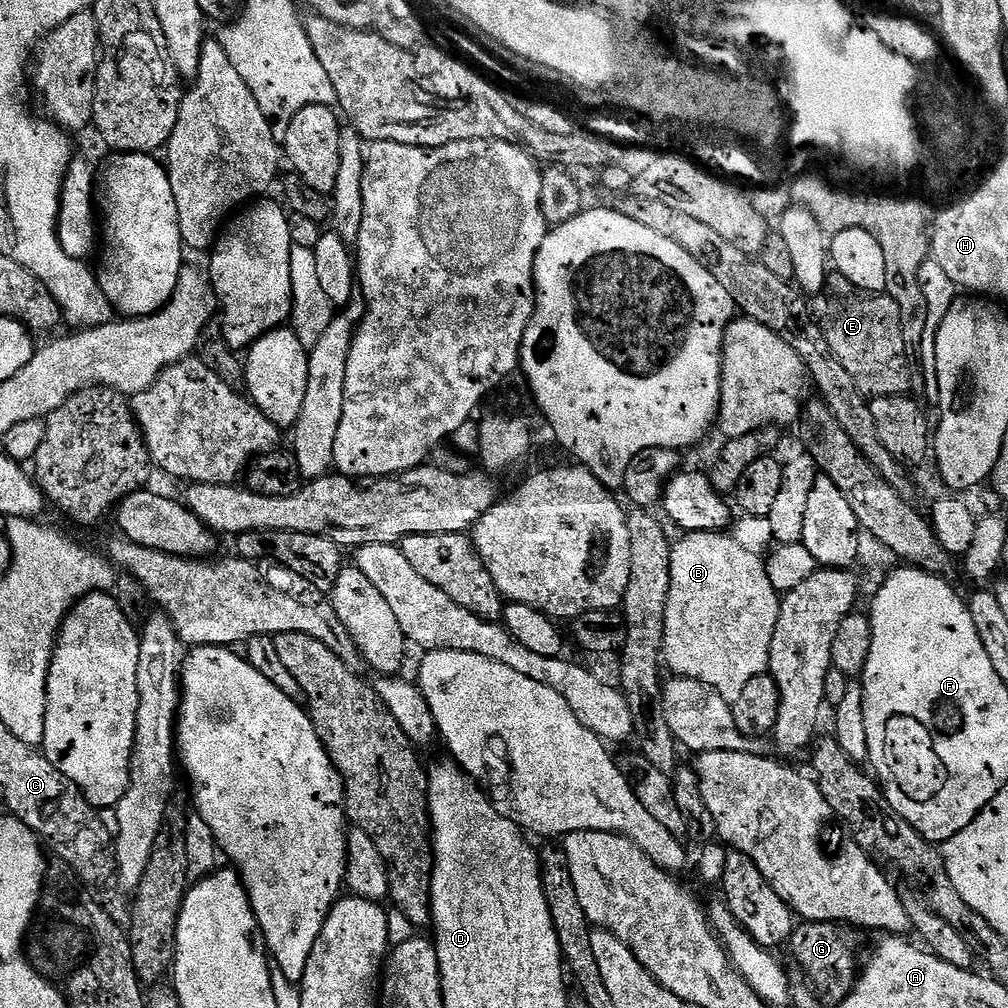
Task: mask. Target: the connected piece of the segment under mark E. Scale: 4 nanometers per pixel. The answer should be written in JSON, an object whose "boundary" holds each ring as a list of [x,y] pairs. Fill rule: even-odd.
{"boundary":[[[839,274],[829,275],[827,287],[830,289],[828,313],[822,319],[822,327],[834,358],[854,378],[858,390],[867,398],[905,395],[912,387],[912,373],[908,369],[908,347],[902,334],[898,302],[887,294],[855,288]]]}

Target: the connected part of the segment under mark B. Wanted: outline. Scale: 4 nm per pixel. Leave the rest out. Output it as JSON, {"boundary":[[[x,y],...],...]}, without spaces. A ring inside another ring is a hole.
{"boundary":[[[693,532],[679,537],[680,541],[672,544],[672,557],[670,558],[670,594],[666,602],[666,622],[664,623],[664,651],[663,663],[672,671],[671,675],[685,680],[697,680],[705,684],[707,688],[729,702],[736,700],[738,694],[746,687],[750,678],[762,676],[768,672],[768,659],[770,658],[770,638],[774,638],[774,626],[778,626],[778,610],[782,599],[781,593],[770,582],[765,561],[757,553],[750,550],[742,550],[738,542],[731,535],[719,532]]]}

